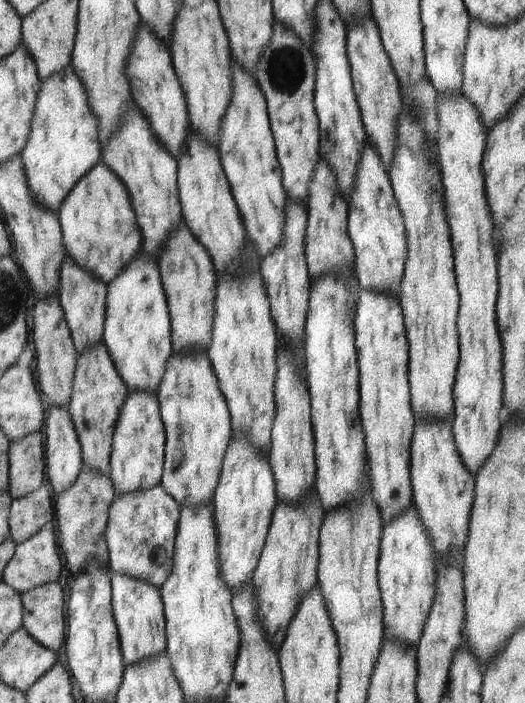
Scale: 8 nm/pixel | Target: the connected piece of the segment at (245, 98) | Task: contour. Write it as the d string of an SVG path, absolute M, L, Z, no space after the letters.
M233 58L234 97L222 123L218 151L225 174L232 186L233 198L241 211L248 238L261 260L284 244L288 194L284 189L284 171L278 159L268 102L257 78L248 75Z

